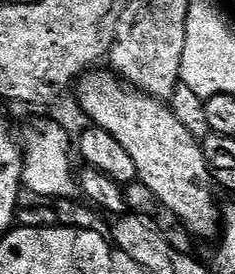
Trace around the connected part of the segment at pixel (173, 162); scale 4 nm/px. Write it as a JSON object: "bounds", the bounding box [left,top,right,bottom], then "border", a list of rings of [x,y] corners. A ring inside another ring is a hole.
{"bounds":[76,71,219,238],"border":[[[89,71],[76,82],[77,101],[96,128],[119,139],[127,155],[135,159],[137,180],[143,182],[185,224],[194,238],[209,237],[219,229],[217,201],[213,198],[214,182],[200,140],[192,137],[164,100],[142,93],[140,89],[122,81],[116,73]]]}

